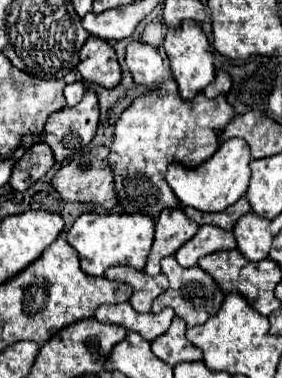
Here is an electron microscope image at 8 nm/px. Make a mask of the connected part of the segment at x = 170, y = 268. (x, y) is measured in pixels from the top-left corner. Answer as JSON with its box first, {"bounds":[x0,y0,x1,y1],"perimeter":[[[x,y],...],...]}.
{"bounds":[152,256,224,328],"perimeter":[[[166,256],[162,260],[162,272],[168,276],[170,280],[170,286],[164,294],[160,294],[154,304],[152,304],[152,312],[158,314],[160,310],[164,310],[166,306],[170,306],[176,316],[180,316],[188,328],[192,326],[198,326],[198,324],[204,324],[210,316],[214,316],[222,302],[224,302],[224,292],[220,290],[220,286],[214,282],[214,278],[210,274],[206,274],[200,266],[194,266],[194,268],[182,268],[174,256]]]}

